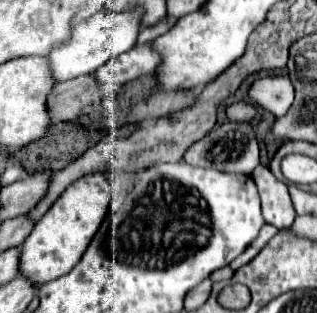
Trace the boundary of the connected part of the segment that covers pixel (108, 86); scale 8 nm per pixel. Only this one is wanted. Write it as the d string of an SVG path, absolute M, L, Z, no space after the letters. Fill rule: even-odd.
M144 42L134 46L134 50L120 54L118 58L110 58L102 68L94 72L94 76L102 88L112 94L124 82L136 80L144 74L154 74L154 70L160 66L160 60L162 56L152 48L152 42Z

